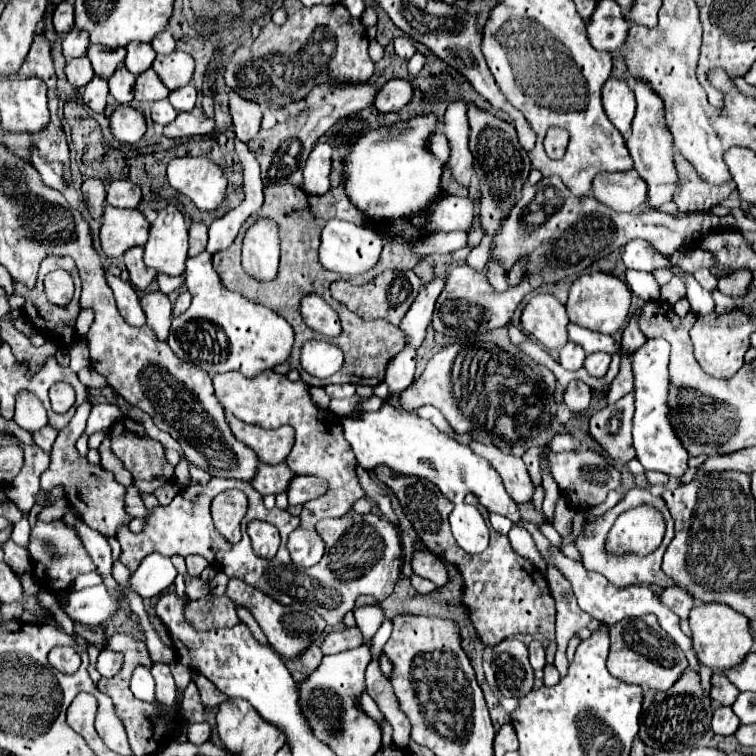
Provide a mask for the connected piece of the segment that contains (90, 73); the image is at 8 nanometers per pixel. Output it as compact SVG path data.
M80 57L80 59L68 61L66 63L66 77L76 89L86 87L94 77L94 69L92 69L88 57Z

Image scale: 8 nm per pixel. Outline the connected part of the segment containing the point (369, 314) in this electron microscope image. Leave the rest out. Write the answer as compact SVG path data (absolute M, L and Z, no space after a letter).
M386 269L384 273L376 275L370 283L366 285L352 285L346 279L340 279L336 283L332 283L332 297L338 299L342 305L346 305L350 311L354 311L356 315L360 315L362 319L386 319L392 325L400 325L404 313L410 309L412 301L416 299L418 291L422 287L422 279L412 271L392 271Z

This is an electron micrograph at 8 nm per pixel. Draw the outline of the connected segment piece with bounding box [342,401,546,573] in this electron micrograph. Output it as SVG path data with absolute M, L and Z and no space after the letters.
M384 401L384 405L378 411L366 411L358 419L342 419L342 427L344 427L344 437L350 443L360 467L372 471L378 465L388 465L394 473L428 479L452 503L462 503L464 497L472 493L480 499L480 503L488 511L508 517L512 521L512 531L510 531L512 549L520 557L532 561L532 565L536 565L540 573L546 573L544 557L540 557L540 551L532 541L532 535L524 527L522 529L518 527L520 521L518 505L506 493L500 475L486 459L478 457L468 445L462 445L456 439L448 437L446 433L438 431L430 421L420 419L414 413L392 407L388 401Z

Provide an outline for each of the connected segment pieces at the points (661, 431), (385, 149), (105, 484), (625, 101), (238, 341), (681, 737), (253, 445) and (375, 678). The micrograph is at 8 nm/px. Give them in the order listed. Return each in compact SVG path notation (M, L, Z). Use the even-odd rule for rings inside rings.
M648 339L634 355L634 393L636 393L636 413L634 413L634 449L636 457L646 471L662 471L670 477L682 477L688 469L690 453L680 443L676 431L670 423L670 375L668 375L668 353L670 345L664 339Z
M418 115L392 127L364 133L344 159L346 195L368 217L392 219L426 209L440 193L442 161L426 151L426 137L436 129L434 115Z
M90 403L76 407L76 415L72 417L72 421L58 433L56 443L50 453L50 459L52 459L50 467L42 475L42 491L50 493L54 487L64 487L68 501L72 501L72 509L76 509L76 513L80 513L82 521L88 527L100 531L104 537L116 537L116 531L120 529L120 525L128 525L132 521L132 517L128 517L128 513L124 509L126 487L120 485L110 471L102 469L100 465L92 465L76 449L76 441L86 429L90 409L92 409Z
M610 77L602 89L602 103L604 103L604 111L606 111L608 119L614 123L614 127L620 133L626 133L632 125L634 109L636 109L632 89L624 81Z
M208 251L188 257L186 261L186 287L192 295L192 305L186 313L176 317L170 327L168 345L184 361L206 369L210 375L240 371L254 377L290 357L294 345L294 331L284 317L272 309L244 299L240 293L224 289L218 273L212 267ZM220 331L228 337L228 345L220 345Z
M686 669L680 675L680 681L672 685L672 689L660 693L648 689L644 693L642 713L640 713L640 739L652 751L688 751L692 745L696 747L698 739L710 731L712 705L700 687L700 677L692 669Z
M228 415L226 421L230 425L232 435L244 445L248 445L262 463L268 465L282 463L294 445L294 429L288 425L270 431L256 425L248 425L236 419L234 415Z
M370 663L366 669L366 687L368 687L368 695L378 703L386 721L394 729L394 733L392 733L394 745L400 749L406 749L408 741L410 741L410 729L412 729L410 721L398 707L390 680L380 673L380 667L374 663Z

